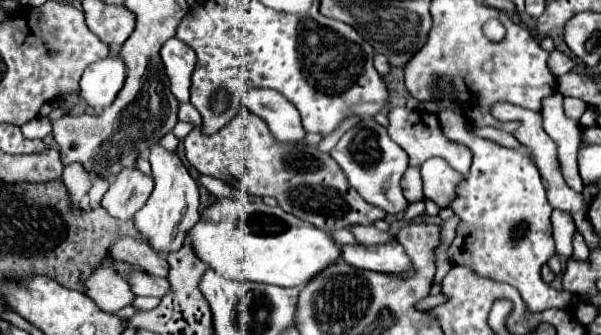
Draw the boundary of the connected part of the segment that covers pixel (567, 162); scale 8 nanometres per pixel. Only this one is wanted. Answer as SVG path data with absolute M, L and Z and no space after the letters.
M554 93L554 97L546 97L546 105L542 107L544 131L558 147L558 161L566 185L574 191L582 191L584 185L580 181L576 165L576 151L580 145L580 123L564 115L562 99L564 97L560 93Z

